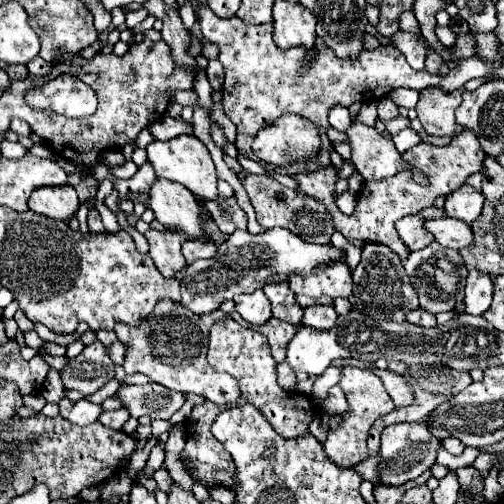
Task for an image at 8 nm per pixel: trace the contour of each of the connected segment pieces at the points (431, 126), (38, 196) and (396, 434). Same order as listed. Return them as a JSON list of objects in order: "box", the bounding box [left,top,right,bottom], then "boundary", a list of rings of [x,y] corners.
[{"box":[419,88,461,136],"boundary":[[[425,88],[419,98],[419,120],[427,134],[445,136],[457,126],[455,110],[461,104],[461,90],[441,92],[439,88]]]},{"box":[27,184,79,220],"boundary":[[[69,184],[37,188],[37,192],[31,192],[27,204],[35,214],[43,214],[53,220],[69,220],[79,208],[77,192]]]},{"box":[379,422,441,484],"boundary":[[[397,422],[383,430],[381,434],[381,456],[383,462],[379,464],[381,470],[381,484],[405,484],[407,480],[413,480],[421,476],[425,470],[431,470],[431,466],[437,460],[437,448],[441,442],[433,438],[425,422]]]}]

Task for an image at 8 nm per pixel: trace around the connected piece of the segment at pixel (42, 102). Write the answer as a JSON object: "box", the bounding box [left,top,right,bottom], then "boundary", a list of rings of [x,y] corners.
{"box":[25,74,97,118],"boundary":[[[67,74],[43,84],[41,88],[29,90],[25,100],[32,108],[53,110],[67,118],[83,118],[97,108],[97,96],[93,90]]]}

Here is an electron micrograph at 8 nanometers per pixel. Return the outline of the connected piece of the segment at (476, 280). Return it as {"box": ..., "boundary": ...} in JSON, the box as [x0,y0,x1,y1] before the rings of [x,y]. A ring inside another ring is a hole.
{"box":[465,270,493,316],"boundary":[[[469,270],[465,284],[465,312],[481,316],[493,298],[491,276],[481,270]]]}

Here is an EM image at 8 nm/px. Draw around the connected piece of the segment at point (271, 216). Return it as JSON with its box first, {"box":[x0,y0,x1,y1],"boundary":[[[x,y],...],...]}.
{"box":[243,174,335,244],"boundary":[[[251,174],[245,178],[243,182],[251,206],[257,212],[257,222],[263,226],[263,230],[269,228],[289,228],[293,234],[301,236],[305,242],[317,242],[317,244],[329,244],[331,234],[335,232],[333,228],[333,220],[331,214],[327,212],[327,208],[323,204],[319,204],[317,200],[301,194],[301,192],[293,192],[291,188],[285,188],[283,184],[275,182],[269,176],[257,176]]]}

